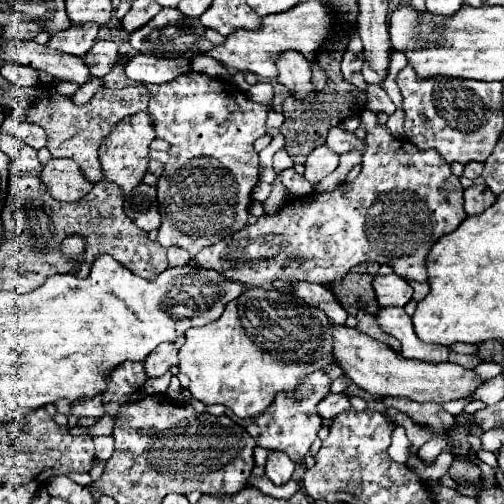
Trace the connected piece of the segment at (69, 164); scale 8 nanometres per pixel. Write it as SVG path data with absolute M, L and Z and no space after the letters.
M52 158L42 168L42 182L46 184L52 198L62 202L76 202L84 198L92 190L92 182L88 182L74 160Z

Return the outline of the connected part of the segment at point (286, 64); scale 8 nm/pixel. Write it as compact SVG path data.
M294 50L282 54L282 58L278 60L278 82L284 84L294 98L304 102L316 102L310 62L302 54Z

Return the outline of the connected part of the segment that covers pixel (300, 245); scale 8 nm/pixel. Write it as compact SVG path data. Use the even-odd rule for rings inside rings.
M374 112L362 114L362 128L368 130L366 140L352 138L352 132L344 130L342 126L334 126L326 138L326 144L334 152L350 152L356 148L364 150L362 172L352 184L340 184L336 190L326 194L312 194L302 198L294 198L286 202L276 216L260 216L256 224L244 226L234 236L204 248L198 256L194 256L196 268L216 270L230 278L238 280L246 286L260 286L272 290L272 280L286 280L286 282L314 282L314 284L332 284L348 274L356 264L362 262L378 262L388 264L392 270L406 278L426 282L426 254L438 242L440 236L456 230L460 222L466 218L464 212L464 198L462 198L462 184L458 176L450 172L450 164L434 154L434 150L420 152L408 140L394 138L386 126L376 124ZM394 226L394 236L398 236L398 250L390 250L390 232Z

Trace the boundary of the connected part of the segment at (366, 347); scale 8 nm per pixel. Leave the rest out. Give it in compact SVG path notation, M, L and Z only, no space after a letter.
M334 324L334 362L342 368L358 388L374 396L402 396L414 402L450 402L468 398L484 382L474 370L462 368L458 364L430 364L422 360L408 360L394 352L384 342L372 340L370 336L358 332L356 328Z

